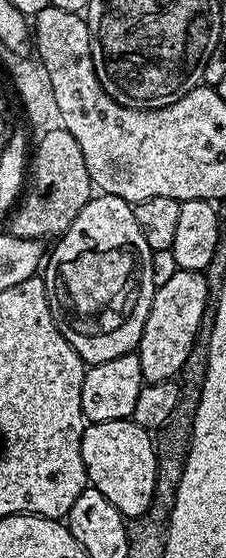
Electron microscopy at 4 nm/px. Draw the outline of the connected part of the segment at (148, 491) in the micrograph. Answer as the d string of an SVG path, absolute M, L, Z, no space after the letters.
M132 419L89 423L83 433L81 452L89 483L103 493L111 505L115 505L119 514L132 521L147 513L155 493L157 476L157 449L150 432Z

